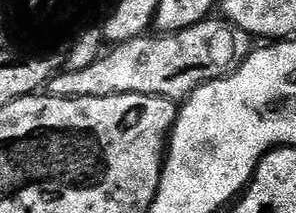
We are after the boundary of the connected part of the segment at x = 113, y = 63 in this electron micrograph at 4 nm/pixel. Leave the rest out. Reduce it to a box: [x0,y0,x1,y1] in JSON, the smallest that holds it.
[48,19,254,102]

